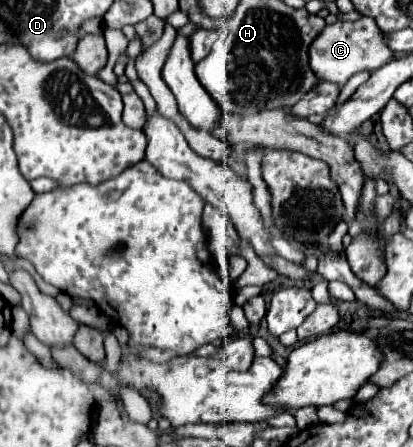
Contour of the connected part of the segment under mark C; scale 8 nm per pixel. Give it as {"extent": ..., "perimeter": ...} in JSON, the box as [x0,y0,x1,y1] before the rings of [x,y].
{"extent":[309,16,393,86],"perimeter":[[[363,16],[363,18],[355,20],[355,22],[337,20],[335,24],[325,26],[325,30],[317,36],[313,46],[309,48],[309,56],[311,56],[313,72],[321,80],[345,86],[353,74],[365,72],[365,70],[373,72],[373,70],[385,66],[393,58],[393,52],[385,44],[383,32],[373,22],[373,18]]]}

